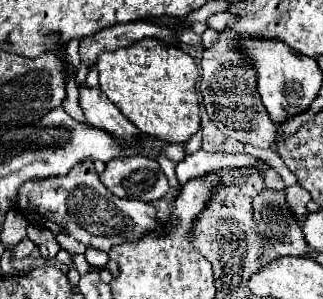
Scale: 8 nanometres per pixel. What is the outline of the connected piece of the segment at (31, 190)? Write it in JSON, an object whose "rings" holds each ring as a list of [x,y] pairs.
{"rings":[[[83,160],[71,168],[67,176],[53,176],[43,180],[29,180],[17,192],[17,208],[29,224],[41,226],[49,232],[67,234],[87,248],[109,252],[113,246],[139,240],[147,232],[165,234],[165,226],[157,220],[157,208],[149,202],[113,196],[99,180],[91,160]]]}

